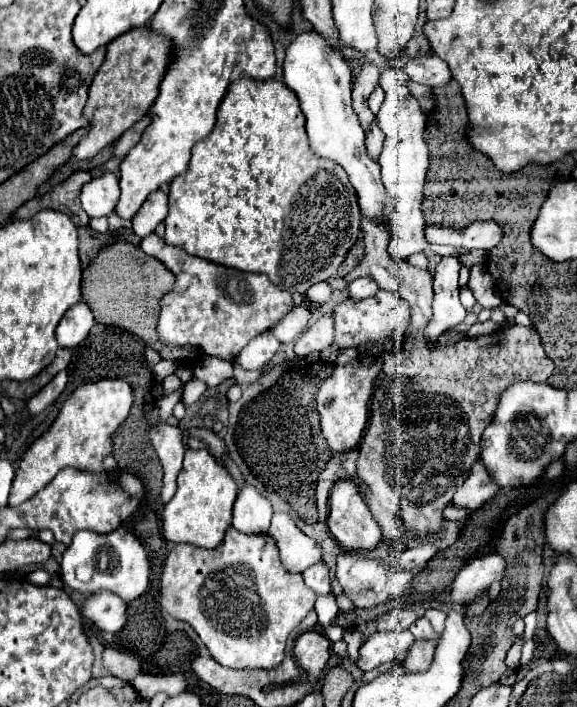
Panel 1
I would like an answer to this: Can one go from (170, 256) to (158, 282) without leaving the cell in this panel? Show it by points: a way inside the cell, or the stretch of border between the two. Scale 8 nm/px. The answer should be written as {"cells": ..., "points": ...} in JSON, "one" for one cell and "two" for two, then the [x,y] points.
{"cells":"two","points":[[140,246],[140,249],[146,255],[159,259],[175,275],[174,288],[170,293],[162,297],[158,322]]}

